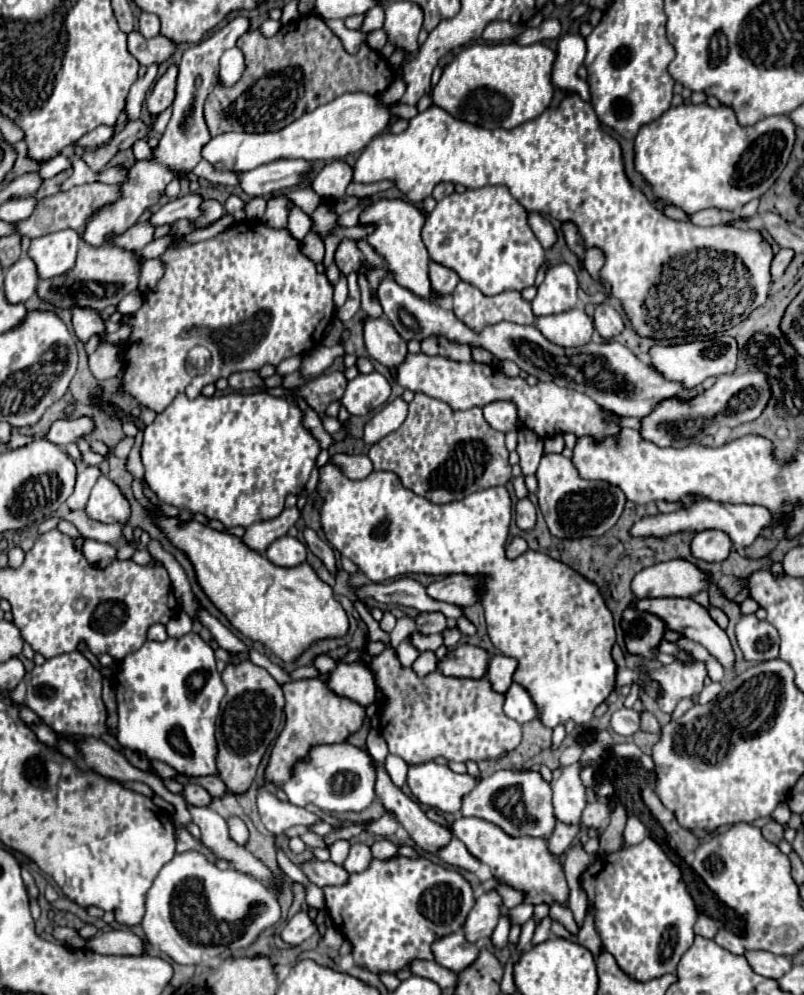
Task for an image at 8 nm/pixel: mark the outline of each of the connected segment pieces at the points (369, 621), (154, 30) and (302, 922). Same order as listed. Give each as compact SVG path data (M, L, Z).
M355 602L357 611L363 621L367 624L371 642L382 641L385 645L390 644L390 634L380 629L379 623L373 619L361 602Z
M143 12L139 16L139 32L145 36L145 38L153 38L159 34L159 18L155 14L147 14Z
M301 910L301 912L297 912L297 914L283 926L283 930L279 932L279 936L281 936L281 940L283 940L285 944L295 946L295 944L301 944L303 940L307 940L315 930L317 930L317 928L315 928L315 922L311 922L311 918L307 916L307 912Z

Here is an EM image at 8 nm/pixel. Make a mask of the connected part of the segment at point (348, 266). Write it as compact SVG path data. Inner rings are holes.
M343 238L335 252L335 264L339 266L341 272L349 274L351 270L359 270L359 250L355 248L355 242L349 238Z

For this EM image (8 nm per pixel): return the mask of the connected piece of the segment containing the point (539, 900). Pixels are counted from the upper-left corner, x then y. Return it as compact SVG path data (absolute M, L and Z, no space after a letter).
M459 816L453 824L453 834L467 846L469 854L477 858L481 864L491 868L491 874L511 886L513 890L523 892L525 904L561 904L567 906L569 900L569 886L559 862L559 856L551 854L547 848L545 838L531 838L531 836L509 836L499 826L483 820L483 818L463 818Z

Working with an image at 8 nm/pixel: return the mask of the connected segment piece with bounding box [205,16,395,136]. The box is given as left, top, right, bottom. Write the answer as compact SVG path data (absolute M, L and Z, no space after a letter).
M301 16L299 20L285 24L273 38L265 38L257 28L249 30L239 38L239 50L245 54L247 64L243 80L239 80L235 88L219 88L217 84L205 102L205 120L211 136L219 136L219 132L277 132L279 128L285 128L287 124L303 116L305 112L315 110L317 106L327 104L341 94L367 92L377 96L385 92L395 80L391 64L383 60L377 50L371 50L367 44L361 44L355 54L349 54L343 48L341 40L325 26L319 16Z

